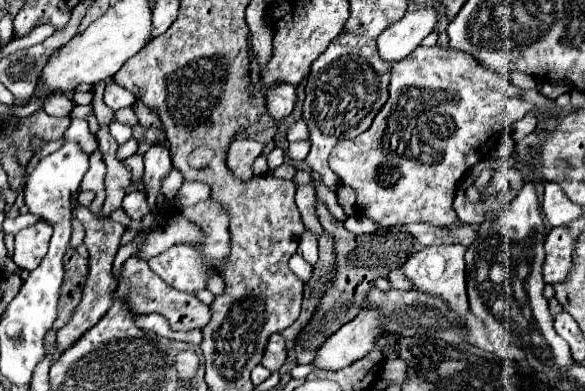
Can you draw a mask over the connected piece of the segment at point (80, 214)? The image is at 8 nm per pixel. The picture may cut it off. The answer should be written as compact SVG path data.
M76 202L74 206L74 218L82 222L84 230L86 230L86 238L84 238L84 246L88 248L90 252L90 276L88 276L88 282L84 286L84 296L82 296L82 302L80 306L76 308L72 320L58 330L58 350L64 352L70 344L74 344L86 330L90 330L94 324L98 324L98 320L108 312L108 308L112 306L114 302L114 294L116 294L116 286L118 286L118 280L114 280L112 275L112 265L115 255L120 247L120 241L122 234L124 234L124 226L120 226L118 222L111 219L104 219L96 217L89 208L82 206L80 202Z

